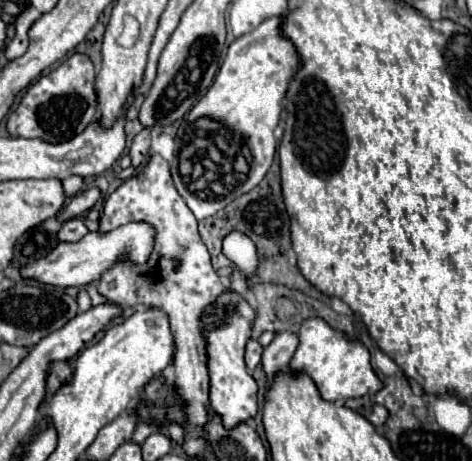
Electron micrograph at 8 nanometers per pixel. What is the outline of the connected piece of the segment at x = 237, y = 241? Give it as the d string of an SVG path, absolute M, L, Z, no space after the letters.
M229 233L223 241L223 253L227 259L231 259L235 263L235 277L247 277L251 273L255 273L257 269L257 251L253 241L243 235L243 233Z

